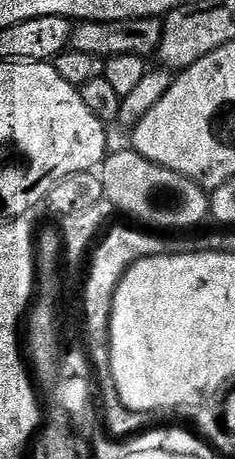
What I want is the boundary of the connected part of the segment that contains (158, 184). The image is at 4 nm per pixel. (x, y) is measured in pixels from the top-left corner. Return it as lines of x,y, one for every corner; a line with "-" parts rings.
132,148
115,150
106,157
105,161
99,167
99,177
103,184
103,192
105,193
104,201
112,204
114,211
121,213
122,210
123,213
130,214
133,218
138,218
138,220
133,219
138,223
144,224
149,228
156,228
161,232
185,232
181,230
189,230
192,226
199,225
205,217
207,219
210,217
210,195
207,193
205,187
200,186
198,182
193,182
179,172
168,170
151,160
147,160

